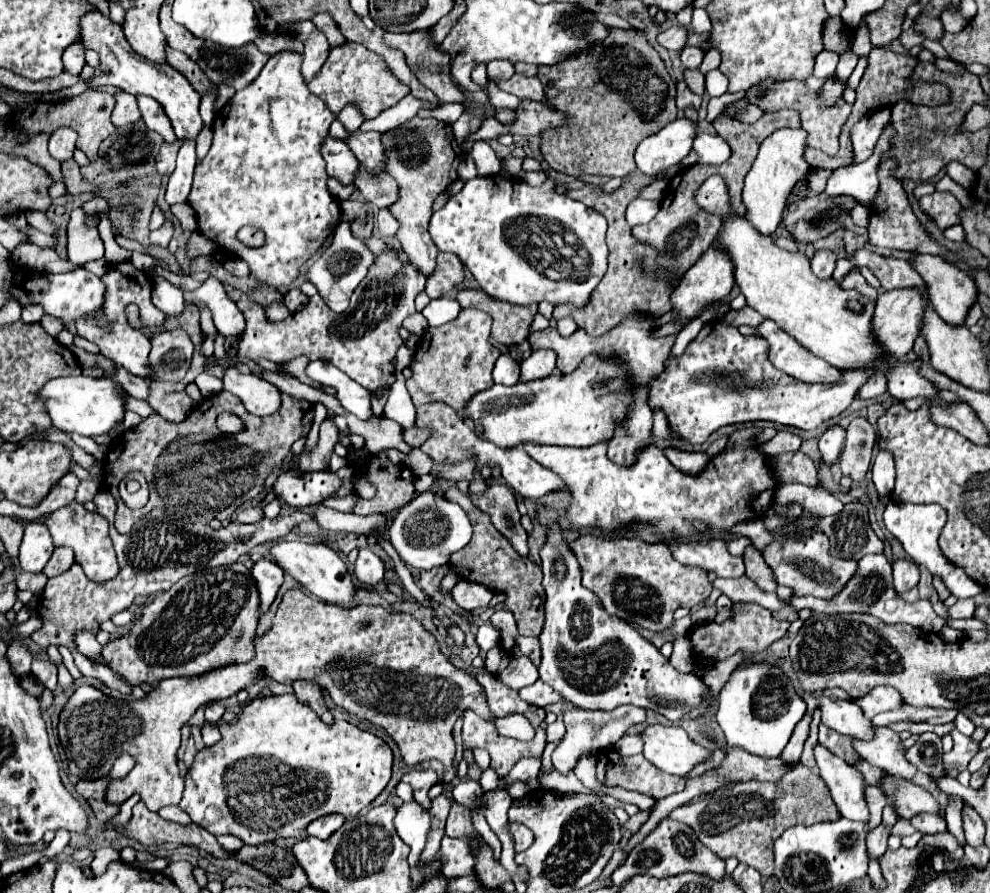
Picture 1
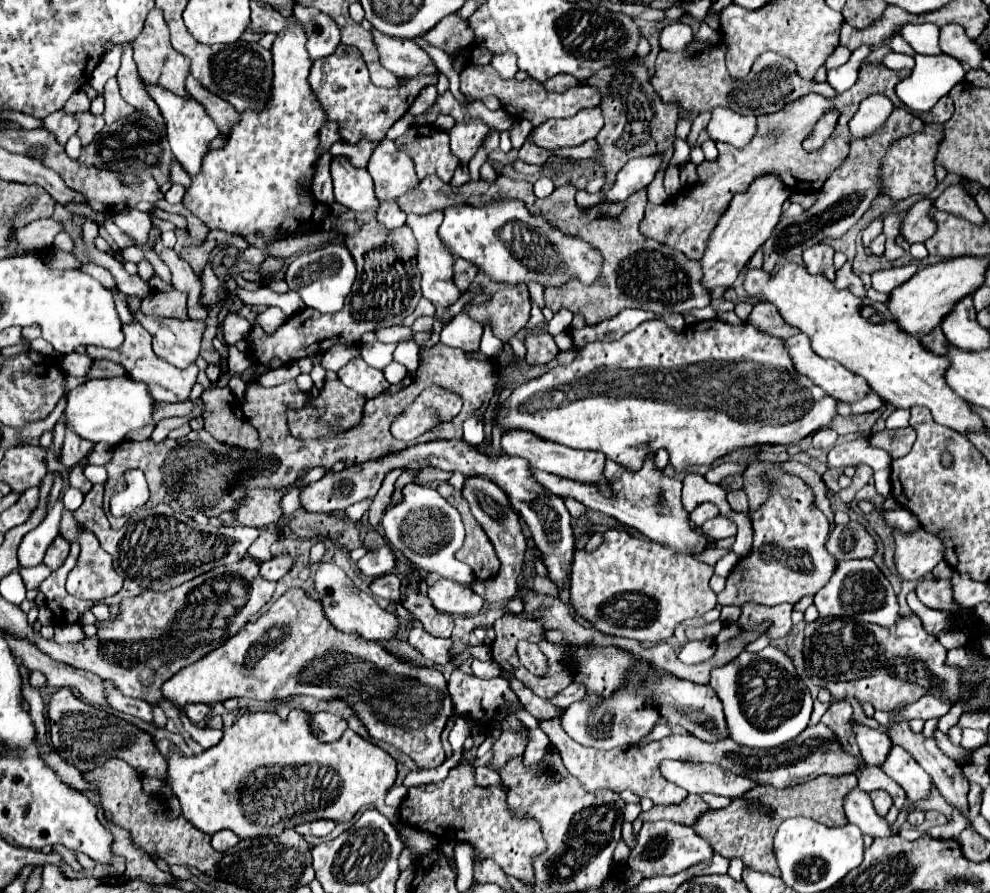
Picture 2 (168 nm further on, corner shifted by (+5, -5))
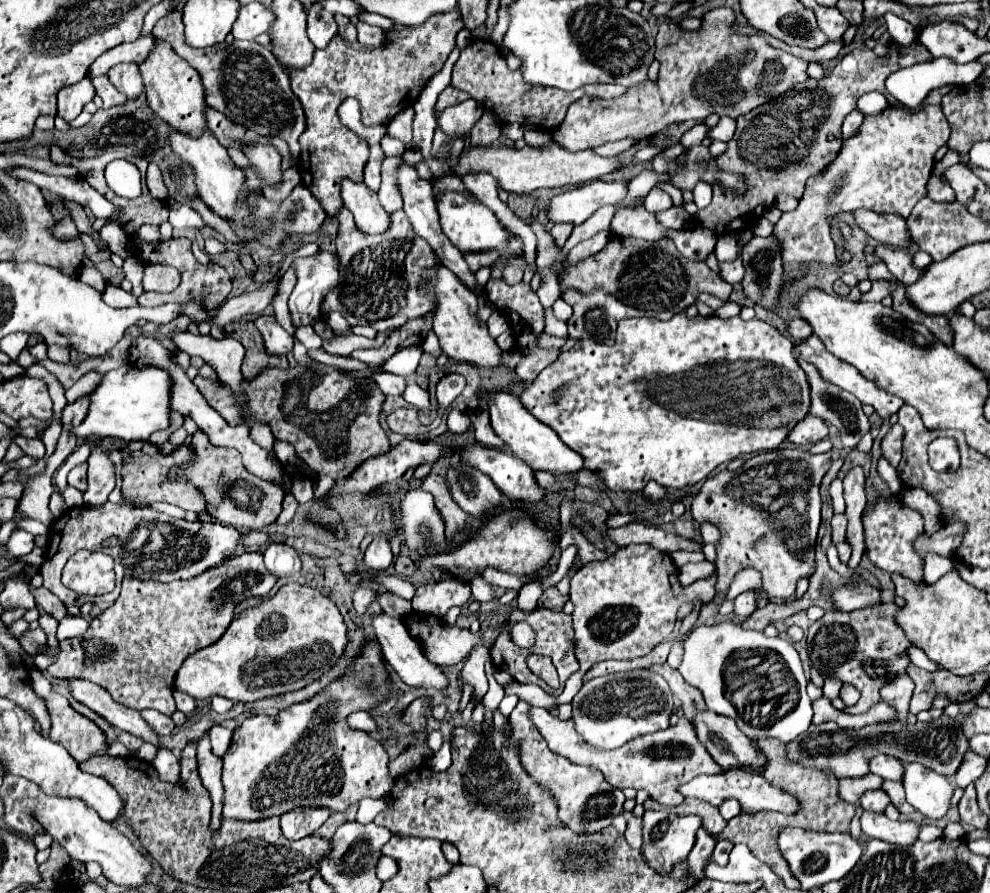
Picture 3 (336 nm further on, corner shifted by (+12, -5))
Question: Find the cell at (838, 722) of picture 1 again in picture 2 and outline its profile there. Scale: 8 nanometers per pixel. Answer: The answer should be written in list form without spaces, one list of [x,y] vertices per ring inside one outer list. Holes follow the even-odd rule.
[[[854,722],[854,736],[860,746],[860,756],[866,762],[866,766],[882,766],[882,760],[886,760],[892,742],[884,732],[872,730],[868,726],[862,726]]]

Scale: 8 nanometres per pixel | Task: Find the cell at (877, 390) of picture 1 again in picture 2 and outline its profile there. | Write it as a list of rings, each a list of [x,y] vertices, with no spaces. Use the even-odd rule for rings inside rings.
[[[870,392],[866,398],[854,402],[854,404],[852,404],[852,410],[854,410],[856,414],[866,414],[866,412],[880,410],[882,406],[884,406],[884,404],[882,404],[882,400],[878,398],[878,394],[876,394],[876,392]]]

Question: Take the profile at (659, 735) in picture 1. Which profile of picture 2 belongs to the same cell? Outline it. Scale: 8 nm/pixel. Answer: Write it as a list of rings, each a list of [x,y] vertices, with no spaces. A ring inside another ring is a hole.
[[[664,760],[660,770],[668,782],[680,788],[686,788],[688,792],[694,792],[694,794],[716,794],[716,796],[726,796],[734,800],[736,796],[744,796],[756,786],[754,780],[732,774],[720,768],[718,764]]]

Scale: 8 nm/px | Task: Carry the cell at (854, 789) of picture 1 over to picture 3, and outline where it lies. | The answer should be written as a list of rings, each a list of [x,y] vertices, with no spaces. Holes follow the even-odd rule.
[[[863,810],[859,822],[861,822],[861,830],[865,836],[877,838],[877,840],[883,840],[889,844],[899,844],[899,846],[913,844],[917,840],[917,832],[919,832],[919,826],[911,820],[893,822],[885,814],[867,812],[867,810]]]

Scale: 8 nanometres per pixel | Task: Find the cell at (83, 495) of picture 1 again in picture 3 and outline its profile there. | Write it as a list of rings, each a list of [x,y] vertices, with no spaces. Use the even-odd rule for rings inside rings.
[[[79,464],[69,472],[69,486],[85,492],[85,482],[87,482],[87,464]]]

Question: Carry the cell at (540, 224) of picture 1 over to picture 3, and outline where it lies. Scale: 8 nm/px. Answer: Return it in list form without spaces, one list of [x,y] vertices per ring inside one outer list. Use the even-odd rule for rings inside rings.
[[[443,192],[443,196],[439,196],[437,210],[439,210],[439,222],[443,228],[443,234],[461,252],[497,252],[499,260],[501,260],[507,252],[515,252],[523,246],[521,236],[517,236],[509,228],[505,228],[497,220],[497,216],[477,200],[463,200],[461,202],[459,194]]]

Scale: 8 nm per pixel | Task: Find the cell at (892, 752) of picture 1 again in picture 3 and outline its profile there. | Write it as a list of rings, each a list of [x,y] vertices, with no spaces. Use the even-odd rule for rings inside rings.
[[[905,762],[903,768],[901,782],[907,802],[927,818],[943,818],[949,810],[949,800],[955,790],[953,782],[917,762]]]

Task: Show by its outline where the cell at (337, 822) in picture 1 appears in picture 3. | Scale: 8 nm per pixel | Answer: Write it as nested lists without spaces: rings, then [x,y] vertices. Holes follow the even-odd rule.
[[[299,808],[299,812],[287,812],[287,816],[281,818],[281,830],[285,838],[299,840],[313,834],[327,818],[327,808]]]

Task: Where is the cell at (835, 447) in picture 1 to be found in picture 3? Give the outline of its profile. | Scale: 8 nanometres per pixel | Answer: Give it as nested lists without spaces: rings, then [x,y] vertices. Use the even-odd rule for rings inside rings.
[[[811,414],[805,416],[805,420],[801,420],[787,436],[787,440],[799,444],[799,446],[811,446],[823,438],[827,438],[829,430],[827,430],[827,424]]]

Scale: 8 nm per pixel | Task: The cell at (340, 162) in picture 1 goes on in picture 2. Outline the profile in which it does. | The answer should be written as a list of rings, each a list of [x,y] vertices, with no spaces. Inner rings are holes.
[[[334,158],[330,172],[338,204],[344,204],[354,212],[378,214],[380,202],[376,198],[374,182],[368,170],[354,168],[346,158]]]

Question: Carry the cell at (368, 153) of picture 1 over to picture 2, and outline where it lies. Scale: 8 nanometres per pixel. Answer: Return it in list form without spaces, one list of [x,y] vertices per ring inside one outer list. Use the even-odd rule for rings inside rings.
[[[388,138],[380,140],[378,148],[374,150],[368,162],[368,172],[374,180],[376,196],[380,202],[398,198],[406,194],[406,190],[412,190],[420,184],[410,156],[400,152]]]

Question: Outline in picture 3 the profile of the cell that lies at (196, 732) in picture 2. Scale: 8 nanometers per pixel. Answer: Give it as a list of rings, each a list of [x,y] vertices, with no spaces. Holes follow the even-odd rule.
[[[215,724],[211,728],[211,746],[213,746],[213,754],[215,756],[223,756],[223,752],[227,750],[227,744],[231,744],[231,730]]]

